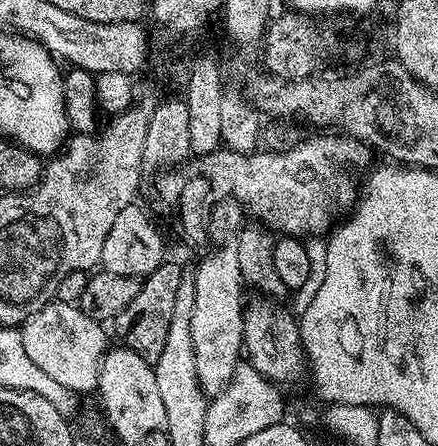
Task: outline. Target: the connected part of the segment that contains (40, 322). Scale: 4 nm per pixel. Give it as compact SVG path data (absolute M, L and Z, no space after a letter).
M57 303L46 304L25 321L20 329L23 350L27 350L27 358L50 378L55 378L59 386L67 386L67 390L75 394L92 393L100 382L101 361L107 351L102 321L88 316L76 303Z

